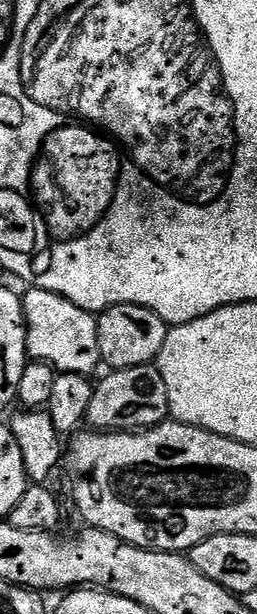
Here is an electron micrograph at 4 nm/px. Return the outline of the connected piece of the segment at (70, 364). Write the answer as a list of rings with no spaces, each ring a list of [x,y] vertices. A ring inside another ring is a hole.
[[[29,287],[26,292],[23,295],[23,302],[25,304],[25,350],[28,358],[39,363],[48,363],[58,373],[92,376],[93,370],[102,366],[97,340],[97,315],[67,301],[67,297],[59,293],[51,293],[47,289]]]

